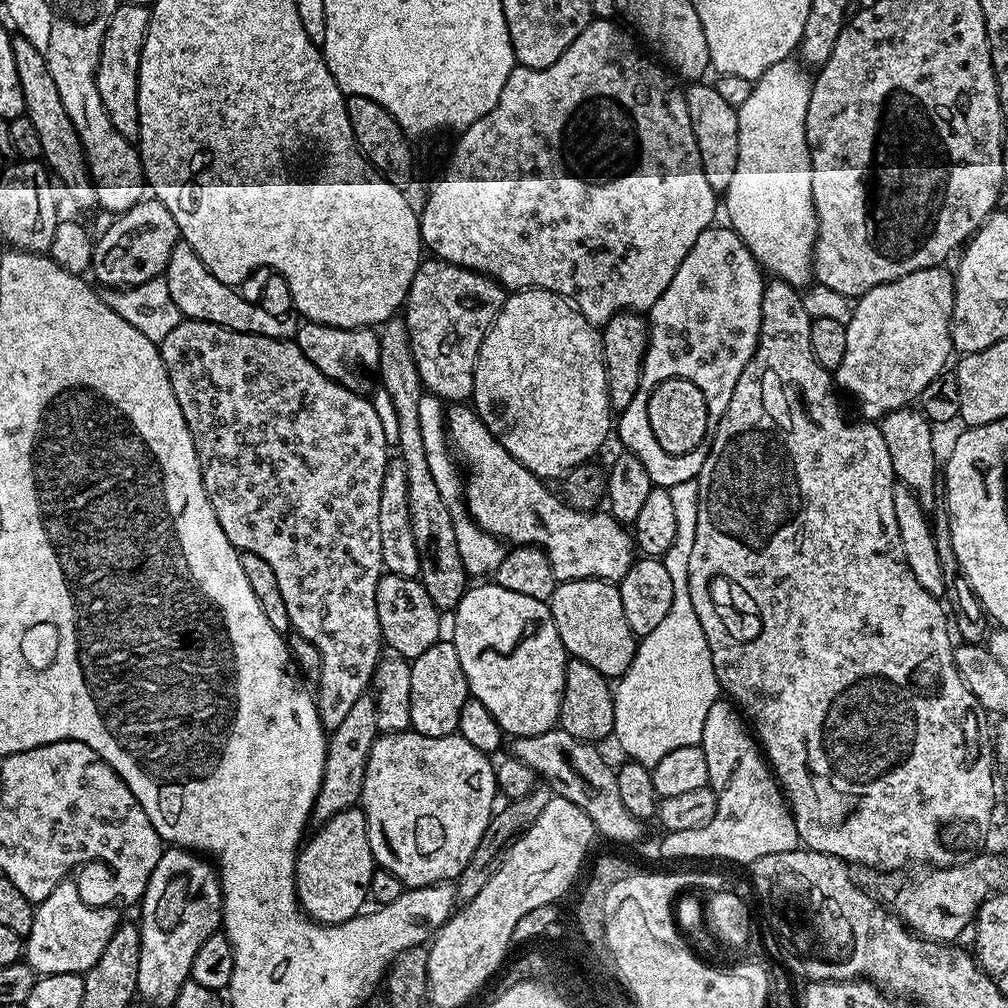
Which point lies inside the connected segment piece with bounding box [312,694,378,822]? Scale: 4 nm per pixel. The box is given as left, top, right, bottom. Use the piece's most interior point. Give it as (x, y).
(349, 745)

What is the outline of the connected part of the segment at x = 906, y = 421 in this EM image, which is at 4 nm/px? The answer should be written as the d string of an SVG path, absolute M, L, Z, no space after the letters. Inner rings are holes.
M915 407L899 408L883 413L878 427L882 438L886 438L886 450L890 450L893 477L905 484L913 496L920 499L926 510L935 509L938 503L936 488L938 484L938 460L936 464L936 444L932 441L934 425L923 412ZM936 484L936 488L935 488Z

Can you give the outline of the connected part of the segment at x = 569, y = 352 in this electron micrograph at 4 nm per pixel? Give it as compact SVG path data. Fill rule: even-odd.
M525 288L516 290L505 299L504 305L496 315L495 320L488 327L488 333L484 336L482 346L478 350L476 369L474 370L474 386L470 397L471 407L482 418L482 422L494 434L496 441L510 453L514 459L526 466L533 474L543 478L545 481L559 481L568 475L572 468L579 464L587 464L593 459L592 456L604 444L608 431L614 428L614 413L608 401L608 387L606 386L606 366L604 365L604 341L597 325L589 322L586 317L576 309L575 304L569 302L565 297L559 296L557 292L542 290L541 288Z

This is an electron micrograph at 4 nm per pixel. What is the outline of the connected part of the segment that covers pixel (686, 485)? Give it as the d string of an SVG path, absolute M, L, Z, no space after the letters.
M696 480L678 482L678 486L668 489L670 502L674 505L674 519L678 530L674 530L674 542L663 556L664 565L670 573L670 582L674 582L674 602L670 602L670 611L662 618L655 630L650 630L637 643L634 662L624 671L623 676L615 681L612 697L614 698L614 730L612 736L620 743L628 760L637 760L647 768L653 768L666 754L678 750L681 746L694 746L702 738L702 726L706 726L706 714L710 706L721 695L720 684L714 674L714 662L710 658L710 646L706 634L702 634L702 622L694 614L694 605L690 603L690 553L694 547L694 530L698 530L698 486Z

